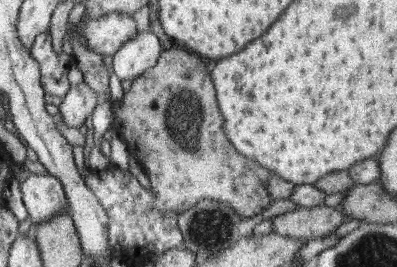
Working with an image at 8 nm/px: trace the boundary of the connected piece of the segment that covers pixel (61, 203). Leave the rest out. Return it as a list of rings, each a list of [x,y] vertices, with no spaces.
[[[29,174],[21,182],[20,190],[28,217],[31,217],[36,225],[49,221],[55,215],[59,217],[61,213],[69,213],[64,187],[51,174]]]

